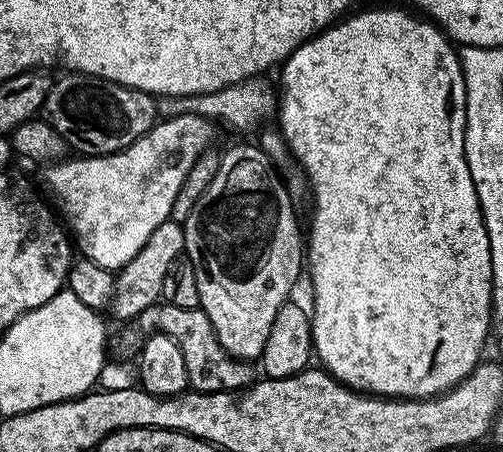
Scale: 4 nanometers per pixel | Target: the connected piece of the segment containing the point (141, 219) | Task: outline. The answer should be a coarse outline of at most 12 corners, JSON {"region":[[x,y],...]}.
{"region":[[161,119],[44,184],[79,255],[126,267],[170,219],[217,125]]}

